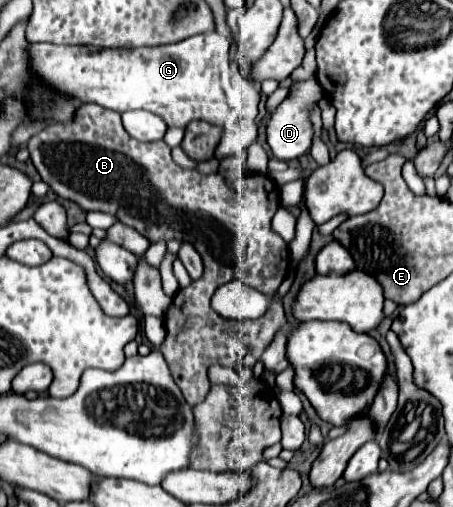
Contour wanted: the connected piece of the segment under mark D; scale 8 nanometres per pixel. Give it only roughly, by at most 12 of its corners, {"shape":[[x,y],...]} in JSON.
{"shape":[[316,78],[292,83],[267,122],[275,158],[295,160],[311,148]]}

